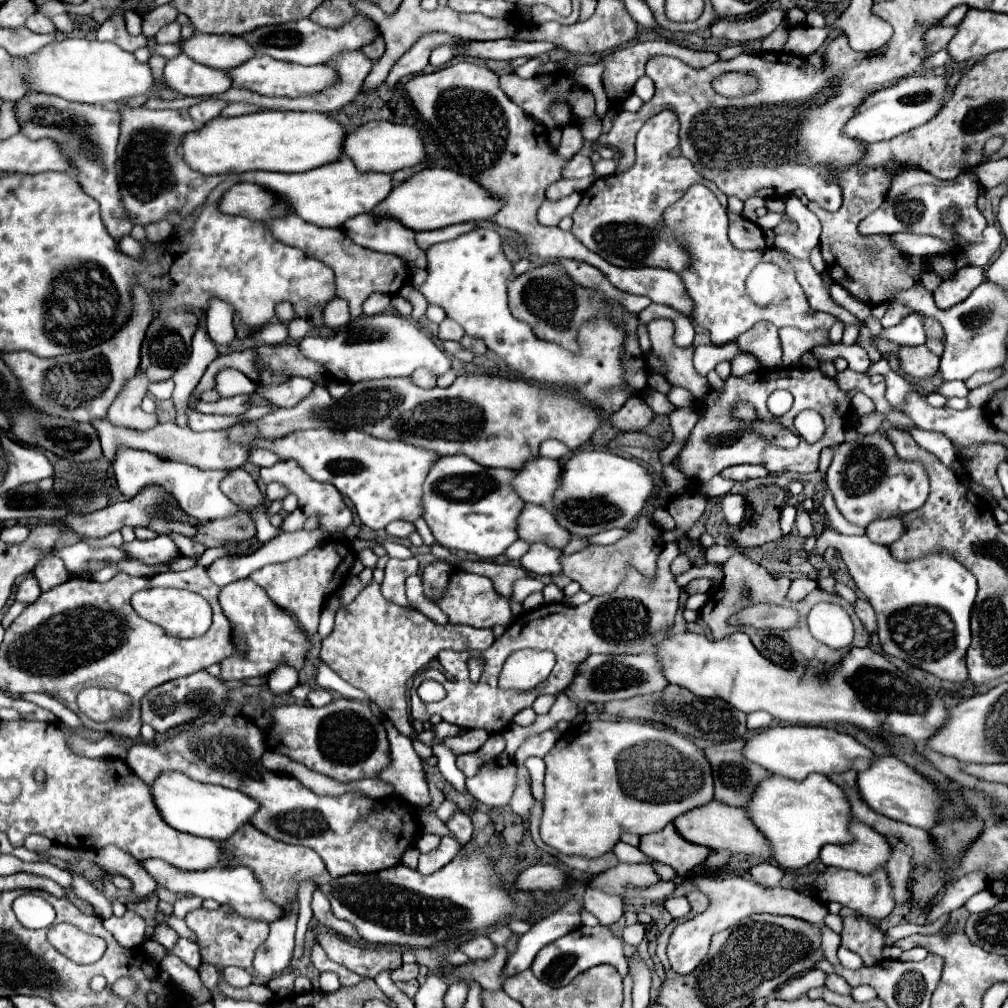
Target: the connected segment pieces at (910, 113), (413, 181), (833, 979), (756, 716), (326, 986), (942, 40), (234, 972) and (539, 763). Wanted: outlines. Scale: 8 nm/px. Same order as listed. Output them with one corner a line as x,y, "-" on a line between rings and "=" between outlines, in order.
910,76
900,80
896,86
890,86
886,90
878,90
874,96
870,96
854,114
854,118
846,124
844,132
852,138
858,138
862,142
880,142
894,138
898,134
904,134
912,128
918,128
926,124
926,120
932,120
936,112
940,112
942,104
950,96
950,88
944,76
=
426,168
406,182
398,184
390,196
374,210
374,214
388,214
398,218
404,226
420,232
420,230
438,230
450,224
460,222
482,222
488,220
502,208
502,200
492,196
484,186
470,180
470,176
448,170
448,168
=
834,972
826,976
826,986
828,986
830,990
838,992
838,994
850,994
850,986
848,986
848,982
846,982
842,976
834,974
=
752,712
748,714
748,728
750,730
764,730
768,726
772,726
774,718
768,712
=
324,972
320,976
320,990
322,992
336,992
336,988
340,988
340,980
336,974
330,974
330,972
=
932,26
924,34
924,42
926,42
928,52
938,52
938,50
946,48
954,34
956,34
956,26
=
224,968
222,970
226,984
234,986
234,988
246,988
252,984
252,974
248,970
240,970
240,968
=
526,758
524,766
528,768
530,776
532,776
532,794
536,796
536,800
542,800
542,778
544,778
544,770
546,764
542,758

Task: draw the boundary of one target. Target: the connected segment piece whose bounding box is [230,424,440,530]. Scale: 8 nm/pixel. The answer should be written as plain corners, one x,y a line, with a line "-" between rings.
234,424
230,428
230,438
238,444
254,444
256,440
258,448
276,452
280,460
296,460
314,480
334,484
342,496
350,498
362,524
372,530
382,530
392,520
416,522
422,518
422,484
432,464
440,458
438,452
416,448
404,440
380,440
360,430
316,428
292,432
280,440
266,442
258,440
258,434
252,432
250,426

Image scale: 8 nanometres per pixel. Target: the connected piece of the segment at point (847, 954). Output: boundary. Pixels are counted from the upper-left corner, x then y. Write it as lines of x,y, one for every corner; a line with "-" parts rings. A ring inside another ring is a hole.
840,946
837,950
837,956
840,963
845,968
850,968
851,970
856,970
864,966
862,959
855,953
849,951
848,949

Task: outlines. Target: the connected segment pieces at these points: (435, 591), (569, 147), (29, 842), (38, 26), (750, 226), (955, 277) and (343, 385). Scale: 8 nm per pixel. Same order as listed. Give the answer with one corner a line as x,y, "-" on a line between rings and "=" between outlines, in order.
436,560
436,562
432,562
432,564
428,564
428,566
424,568
424,572
422,572
424,592
426,592
426,596
428,596
430,600
436,600
436,596
440,596
442,588
444,588
446,582
448,582
450,572
452,572
452,566
446,564
446,562
440,562
440,560
=
570,124
570,126
564,126
562,128
562,142
558,146
558,152
560,156
564,158
572,158
584,144
584,138
582,138
582,132
578,126
=
30,834
24,842
24,848
28,848
28,850
46,850
50,844
52,844
50,838
46,838
42,834
=
38,12
32,14
32,16
28,16
26,26
28,26
32,32
38,32
38,34
50,34
50,32
56,32
56,26
52,24
52,20
46,18
46,16
42,16
42,14
38,14
=
728,212
728,218
730,218
730,242
736,246
736,248
744,248
744,250
758,250
758,248
764,248
766,242
764,242
764,232
760,230
758,224
734,214
734,212
=
964,266
956,270
952,276
942,280
942,284
936,288
934,292
936,306
946,310
960,304
972,294
976,286
982,284
982,280
984,280
984,270
978,266
=
334,380
330,383
331,384
328,385
328,390
330,395
335,400
340,400
340,398
343,398
351,388
351,386
349,385
350,383
348,382

